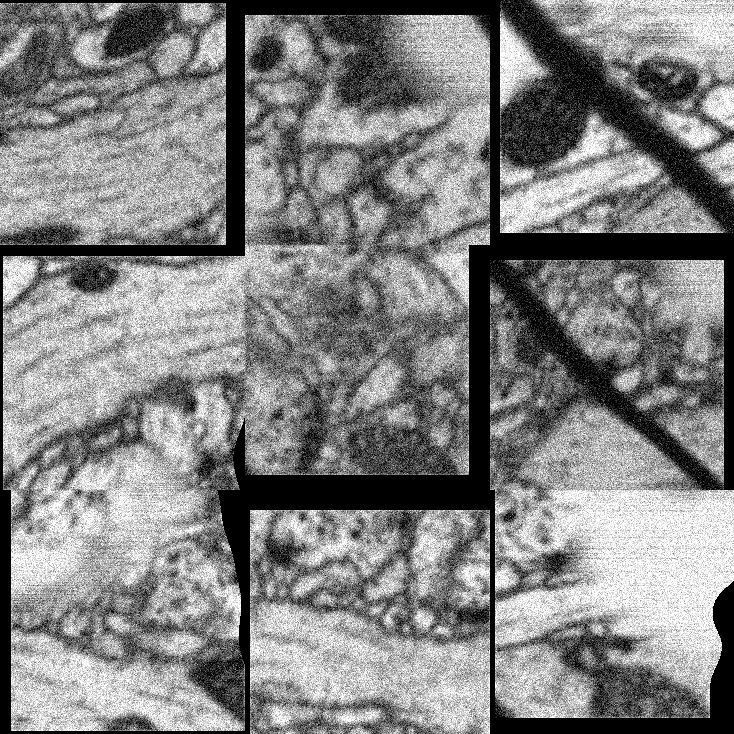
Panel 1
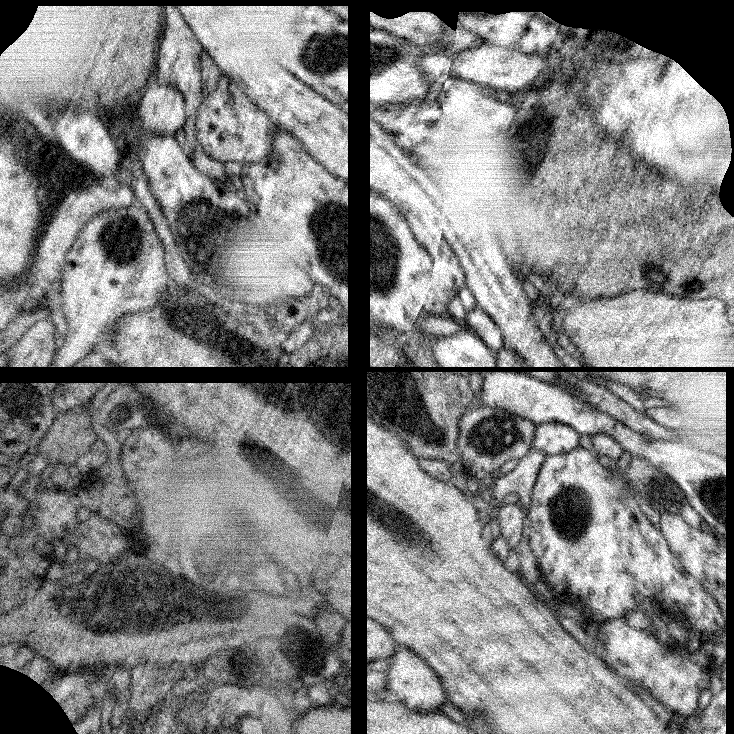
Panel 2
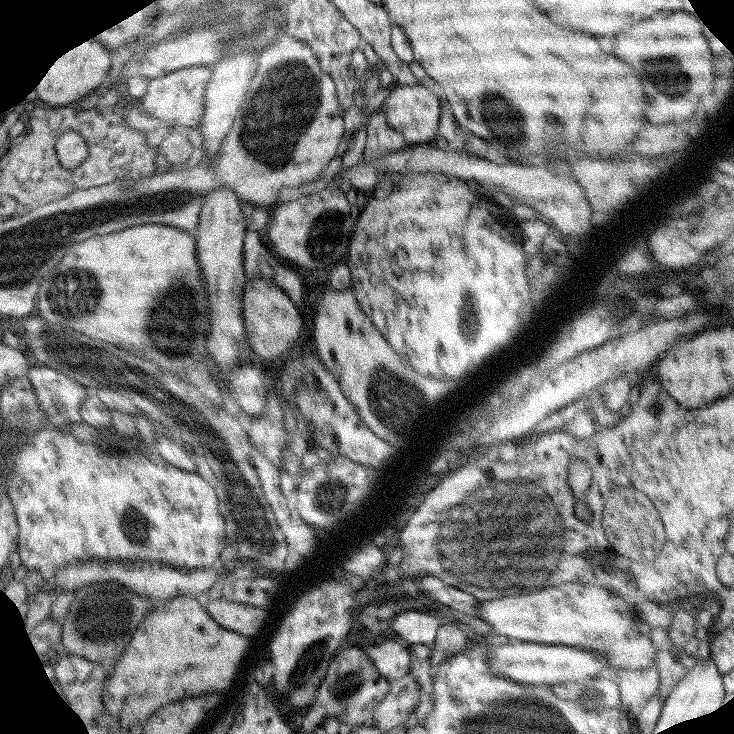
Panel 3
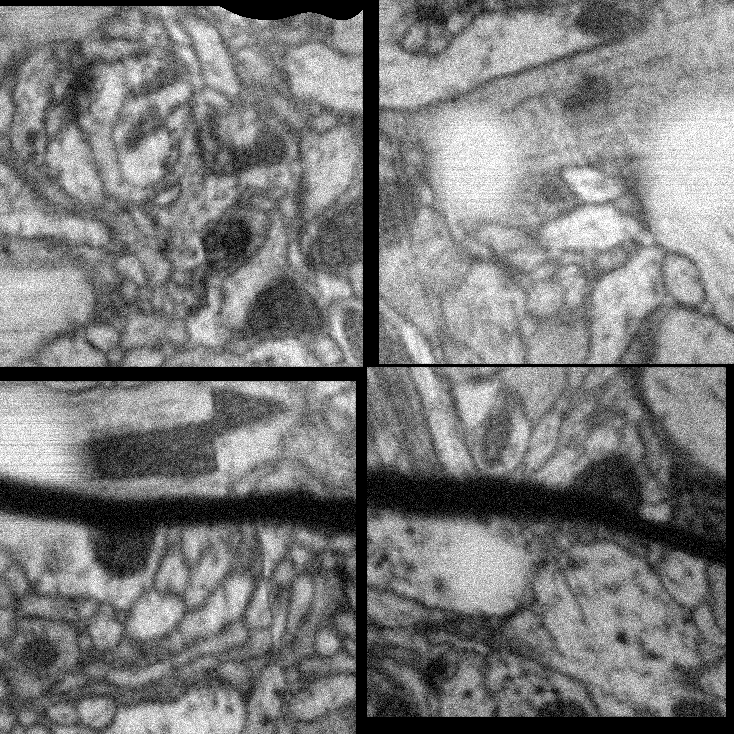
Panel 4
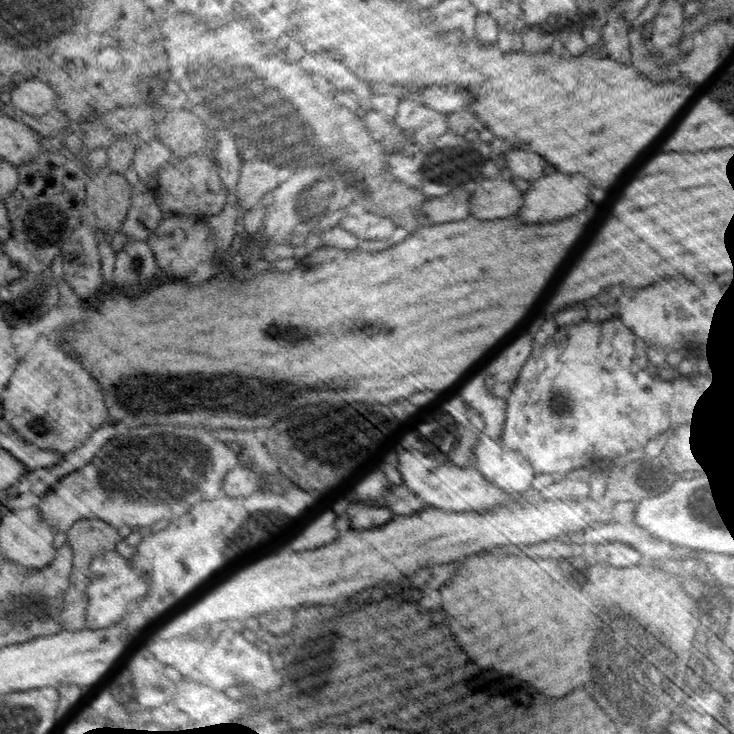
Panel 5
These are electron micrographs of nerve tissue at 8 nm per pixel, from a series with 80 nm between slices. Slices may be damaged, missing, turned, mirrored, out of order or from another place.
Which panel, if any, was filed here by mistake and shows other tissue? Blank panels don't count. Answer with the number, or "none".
3

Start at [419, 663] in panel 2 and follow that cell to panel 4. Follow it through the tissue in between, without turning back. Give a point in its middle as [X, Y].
[70, 359]

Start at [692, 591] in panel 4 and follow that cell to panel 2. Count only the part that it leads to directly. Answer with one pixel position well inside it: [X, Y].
[157, 107]

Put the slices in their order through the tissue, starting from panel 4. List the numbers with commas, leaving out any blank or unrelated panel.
4, 2, 5, 1

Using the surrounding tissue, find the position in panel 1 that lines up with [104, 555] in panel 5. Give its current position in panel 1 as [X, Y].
[355, 188]

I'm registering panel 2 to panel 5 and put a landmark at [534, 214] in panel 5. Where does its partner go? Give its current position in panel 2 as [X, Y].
[397, 647]

